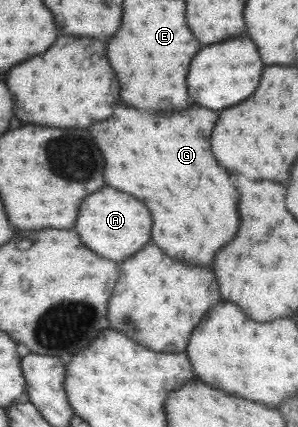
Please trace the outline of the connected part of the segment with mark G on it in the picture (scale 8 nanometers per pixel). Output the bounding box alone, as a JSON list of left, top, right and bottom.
[89,104,239,266]

